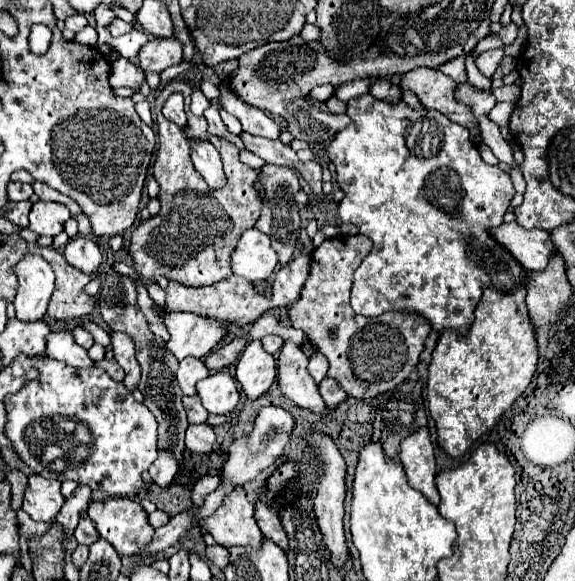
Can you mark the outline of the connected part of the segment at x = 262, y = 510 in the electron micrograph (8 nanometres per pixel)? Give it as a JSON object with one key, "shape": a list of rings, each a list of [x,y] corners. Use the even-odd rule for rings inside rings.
{"shape":[[[256,503],[256,523],[260,527],[260,531],[264,533],[266,539],[274,541],[282,551],[286,551],[288,547],[288,539],[286,539],[286,531],[280,523],[280,517],[268,509],[266,503]]]}

